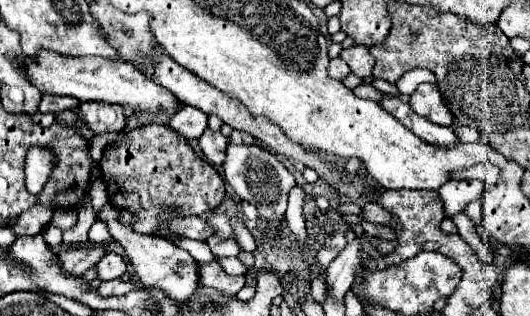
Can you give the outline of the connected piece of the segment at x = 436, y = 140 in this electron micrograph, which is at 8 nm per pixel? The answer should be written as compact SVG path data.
M383 95L381 103L379 103L387 113L391 113L395 119L399 119L407 129L411 129L417 137L421 137L427 143L433 145L443 145L443 147L453 147L453 143L457 143L457 135L453 133L451 127L443 127L443 125L435 125L429 119L417 115L409 103L403 103L397 95Z

